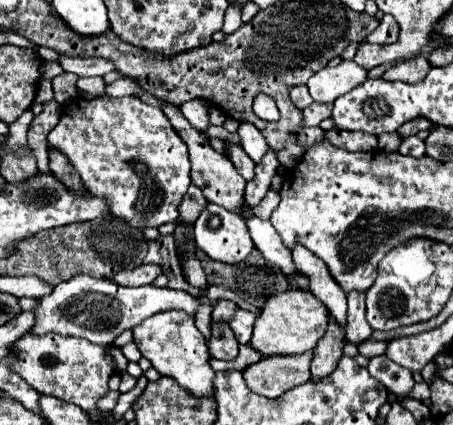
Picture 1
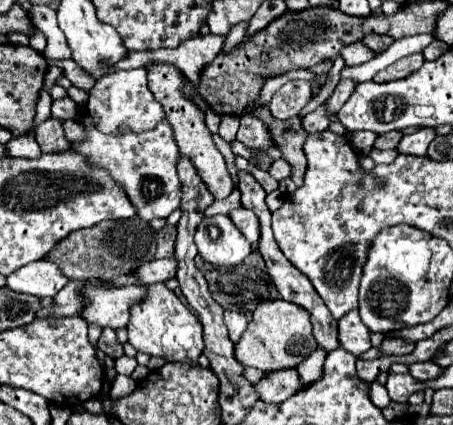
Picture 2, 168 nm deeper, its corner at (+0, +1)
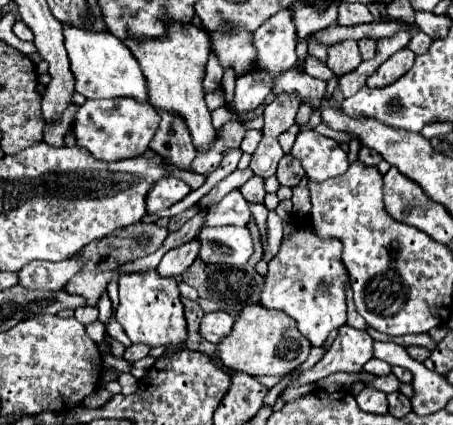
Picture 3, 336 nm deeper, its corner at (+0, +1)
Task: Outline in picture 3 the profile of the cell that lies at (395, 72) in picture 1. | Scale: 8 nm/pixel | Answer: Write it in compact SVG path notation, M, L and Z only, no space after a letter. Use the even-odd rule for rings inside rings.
M404 48L396 54L392 54L370 78L368 78L368 86L370 88L384 88L392 82L396 82L400 76L404 76L414 64L414 52Z

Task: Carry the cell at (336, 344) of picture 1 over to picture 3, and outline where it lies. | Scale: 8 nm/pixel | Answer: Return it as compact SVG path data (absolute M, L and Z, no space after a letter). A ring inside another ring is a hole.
M250 204L250 212L252 216L256 218L256 224L262 232L262 242L264 242L264 236L266 236L266 216L268 216L268 210L264 204Z

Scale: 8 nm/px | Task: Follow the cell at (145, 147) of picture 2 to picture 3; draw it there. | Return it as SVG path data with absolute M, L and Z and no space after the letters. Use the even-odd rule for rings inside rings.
M164 178L158 180L154 184L154 188L150 190L146 204L148 204L148 214L152 212L160 212L170 208L172 204L180 202L184 196L190 194L190 186L178 178Z

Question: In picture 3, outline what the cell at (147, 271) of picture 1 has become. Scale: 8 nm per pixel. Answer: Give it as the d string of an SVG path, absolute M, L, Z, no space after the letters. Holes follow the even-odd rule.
M190 240L178 248L172 248L164 254L162 262L158 264L158 274L162 276L180 276L198 256L200 242Z

